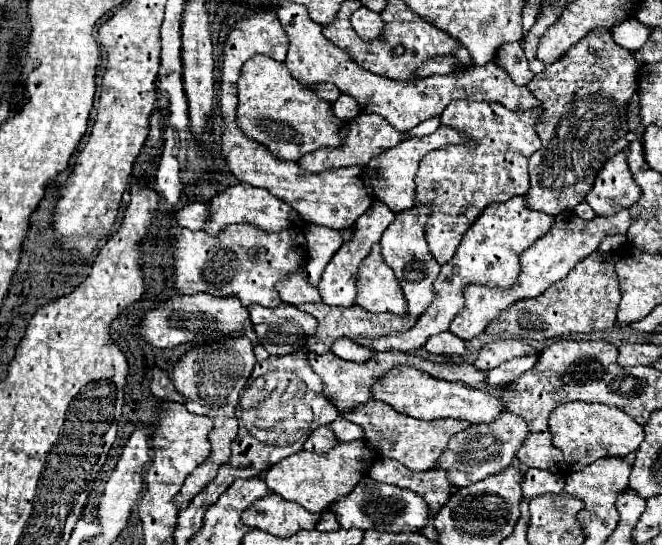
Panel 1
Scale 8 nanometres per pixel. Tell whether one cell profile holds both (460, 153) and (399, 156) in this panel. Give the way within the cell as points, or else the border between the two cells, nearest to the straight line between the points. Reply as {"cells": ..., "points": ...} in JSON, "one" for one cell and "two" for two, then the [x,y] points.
{"cells":"two","points":[[414,205],[415,174],[419,169],[421,158],[433,150],[464,142],[464,136],[461,132],[457,132],[455,128],[441,127]]}

